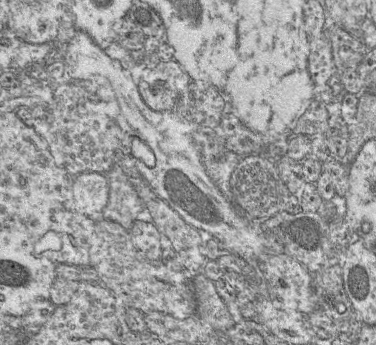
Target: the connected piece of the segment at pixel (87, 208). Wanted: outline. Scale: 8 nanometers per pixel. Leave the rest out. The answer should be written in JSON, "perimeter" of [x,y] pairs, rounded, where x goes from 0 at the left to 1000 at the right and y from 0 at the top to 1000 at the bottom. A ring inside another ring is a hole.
{"perimeter":[[[226,499],[194,525],[194,571],[205,606],[253,641],[274,635],[271,612],[290,574],[290,528],[277,501]]]}

